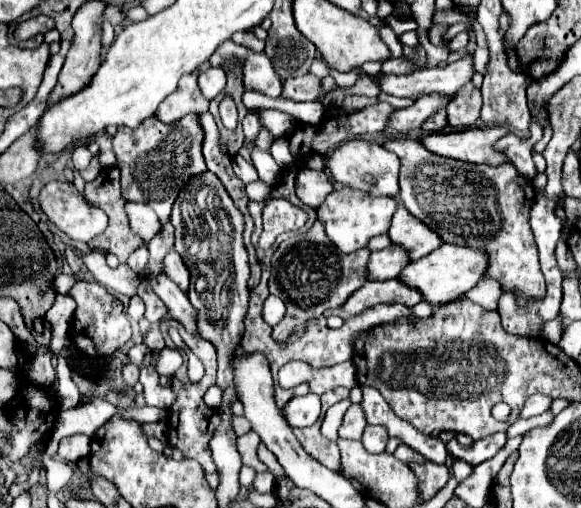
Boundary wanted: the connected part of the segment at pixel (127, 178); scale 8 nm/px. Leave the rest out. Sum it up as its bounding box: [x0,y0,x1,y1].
[112,114,206,276]

